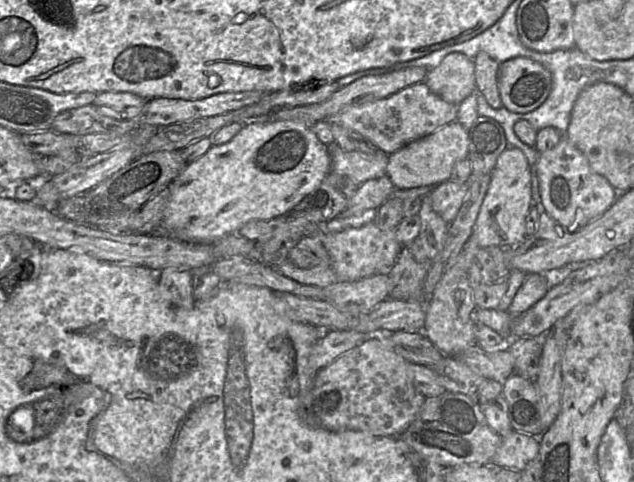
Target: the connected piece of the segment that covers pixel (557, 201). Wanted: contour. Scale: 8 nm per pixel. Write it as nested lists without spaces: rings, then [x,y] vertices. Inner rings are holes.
[[[565,134],[555,147],[539,153],[536,168],[545,211],[567,231],[584,227],[602,215],[617,198],[617,191],[609,181],[590,167],[586,156]]]

